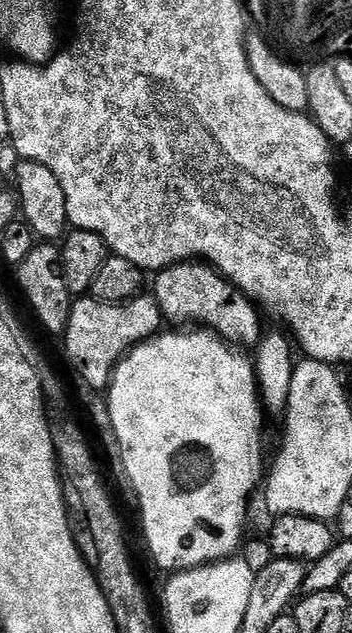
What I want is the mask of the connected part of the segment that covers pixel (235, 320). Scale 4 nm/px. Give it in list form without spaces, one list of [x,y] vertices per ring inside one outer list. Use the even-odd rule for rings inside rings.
[[[186,262],[162,268],[151,289],[162,317],[173,326],[204,326],[217,333],[226,344],[249,350],[261,343],[263,327],[258,305],[244,296],[215,268],[204,262]],[[242,344],[242,345],[241,345]],[[250,347],[250,348],[249,348]]]

